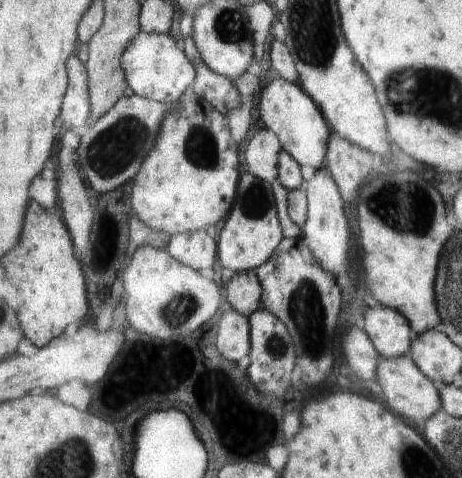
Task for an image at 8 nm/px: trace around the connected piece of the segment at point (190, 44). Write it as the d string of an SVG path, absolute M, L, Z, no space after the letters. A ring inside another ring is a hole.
M193 36L186 37L184 41L186 54L195 62L196 70L198 70L198 77L192 86L192 91L206 98L208 102L212 102L218 110L228 116L232 114L232 110L242 108L244 98L240 88L236 86L236 81L218 74L212 70L211 66L208 66Z

